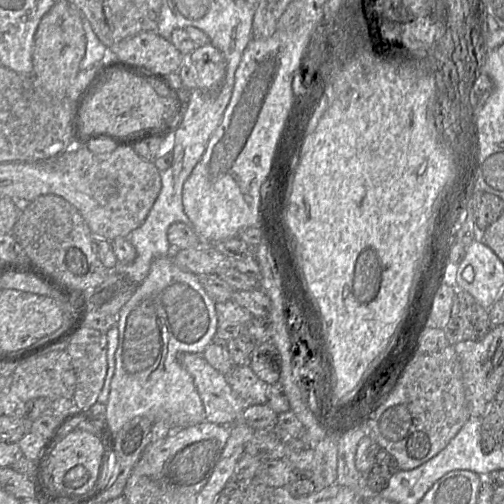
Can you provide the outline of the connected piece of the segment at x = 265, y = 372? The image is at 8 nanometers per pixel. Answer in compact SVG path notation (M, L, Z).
M271 340L264 343L256 342L249 366L265 383L274 384L279 381L280 355Z

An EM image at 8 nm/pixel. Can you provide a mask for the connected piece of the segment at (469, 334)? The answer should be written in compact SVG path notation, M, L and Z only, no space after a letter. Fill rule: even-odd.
M456 290L450 316L444 328L449 344L479 341L491 328L489 309L478 304L468 292Z

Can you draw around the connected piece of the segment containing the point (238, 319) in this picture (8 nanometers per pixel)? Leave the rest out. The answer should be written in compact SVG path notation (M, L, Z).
M232 300L215 303L215 308L218 320L212 343L227 344L240 333L246 332L246 325L253 317L248 310Z

